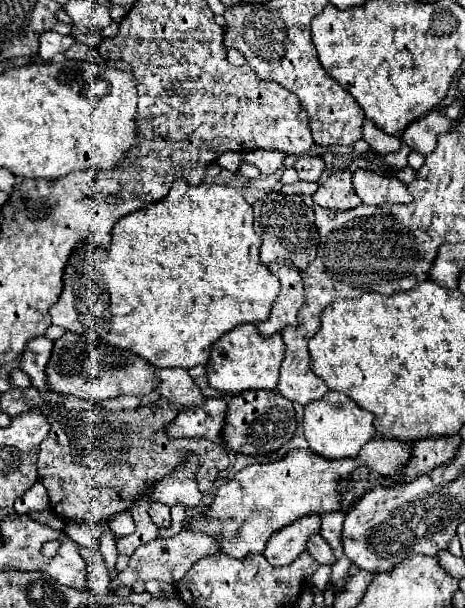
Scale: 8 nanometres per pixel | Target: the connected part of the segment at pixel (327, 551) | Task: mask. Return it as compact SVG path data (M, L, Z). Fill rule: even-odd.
M311 535L307 543L307 553L319 563L327 563L327 565L335 563L335 557L331 555L331 547L327 545L327 541L321 535Z

